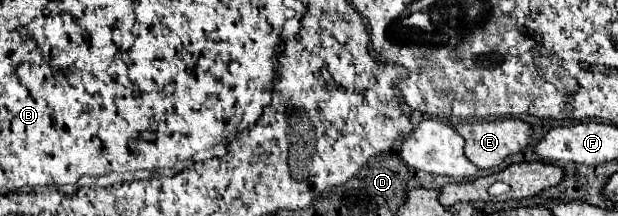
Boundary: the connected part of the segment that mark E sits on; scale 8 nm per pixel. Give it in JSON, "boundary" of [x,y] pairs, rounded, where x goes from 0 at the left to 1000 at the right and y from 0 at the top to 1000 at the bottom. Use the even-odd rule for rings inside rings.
{"boundary":[[[816,546],[816,556],[780,556],[780,565],[761,556],[751,574],[741,574],[738,611],[754,648],[751,713],[764,759],[770,759],[773,778],[799,778],[799,769],[809,769],[816,731],[822,731],[825,713],[835,713],[854,676],[861,593],[845,556]]]}

